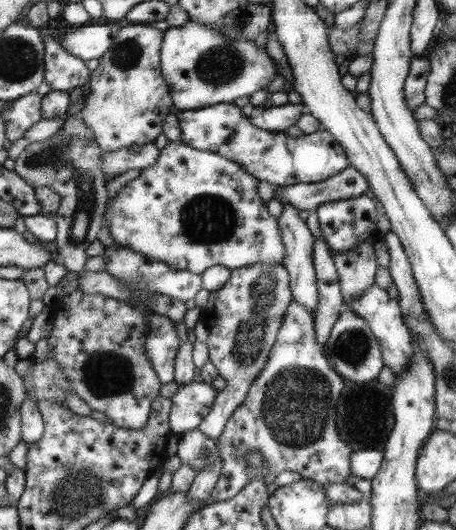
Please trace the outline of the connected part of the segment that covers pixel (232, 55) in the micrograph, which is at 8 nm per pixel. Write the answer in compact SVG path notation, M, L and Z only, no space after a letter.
M190 20L180 27L170 26L163 32L161 47L161 72L170 88L173 105L178 110L192 111L216 104L232 104L240 97L250 97L256 91L266 90L277 76L276 61L264 49L248 38L228 38L214 24L203 24Z

